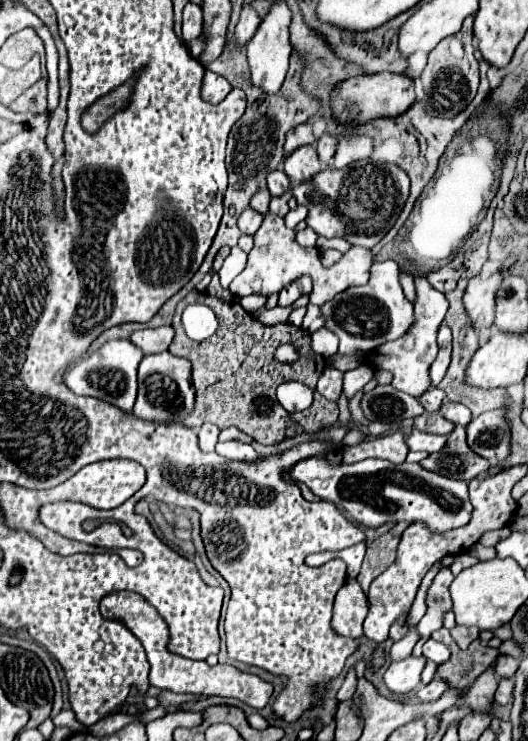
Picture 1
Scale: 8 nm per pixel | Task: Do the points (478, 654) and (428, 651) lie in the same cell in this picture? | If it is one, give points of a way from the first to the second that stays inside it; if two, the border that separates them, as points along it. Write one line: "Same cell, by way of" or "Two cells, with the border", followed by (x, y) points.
Two cells, with the border (431, 638), (440, 641), (441, 643), (444, 643), (451, 650), (451, 658), (448, 661), (445, 661), (445, 663), (443, 664), (438, 664)

